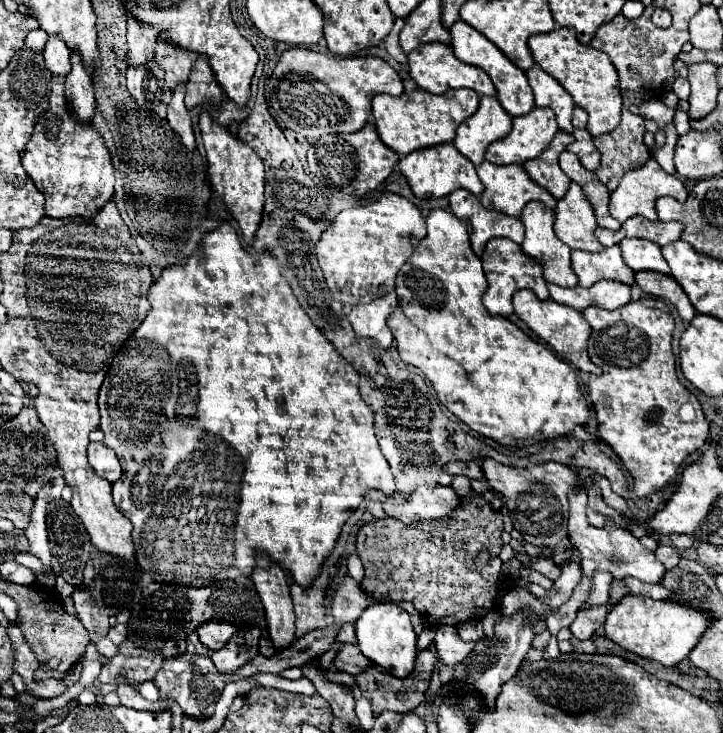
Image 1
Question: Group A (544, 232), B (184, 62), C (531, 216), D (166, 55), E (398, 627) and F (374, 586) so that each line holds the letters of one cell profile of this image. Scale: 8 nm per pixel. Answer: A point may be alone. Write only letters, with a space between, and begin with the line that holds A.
A C
B D
E
F

